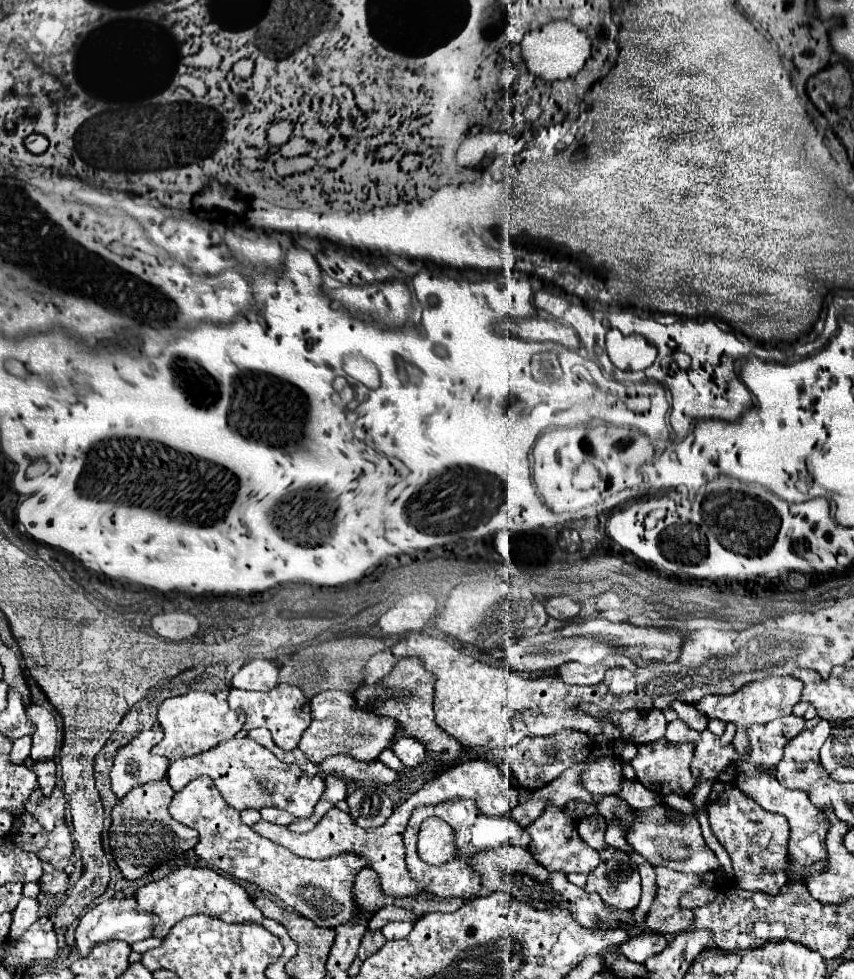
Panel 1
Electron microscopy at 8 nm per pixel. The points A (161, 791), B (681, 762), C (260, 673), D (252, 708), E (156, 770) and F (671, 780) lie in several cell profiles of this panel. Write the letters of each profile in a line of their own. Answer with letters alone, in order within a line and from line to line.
A
B F
C
D
E

